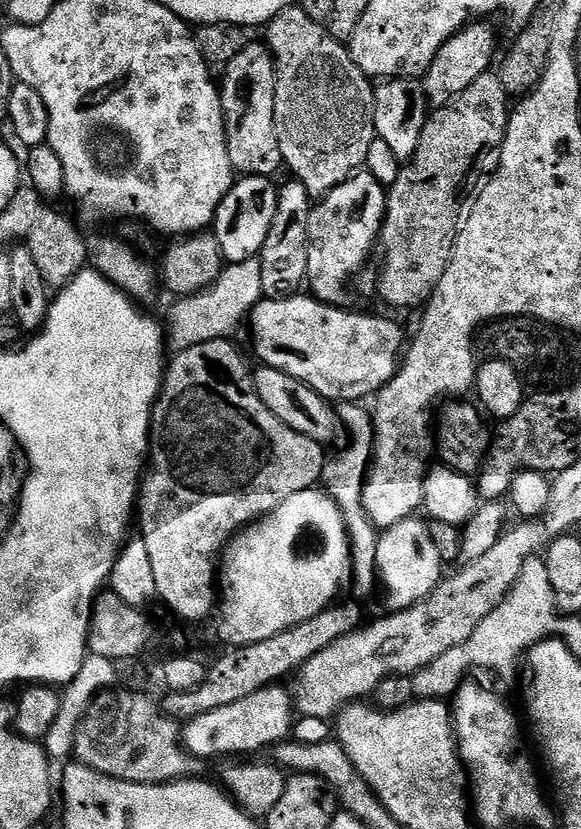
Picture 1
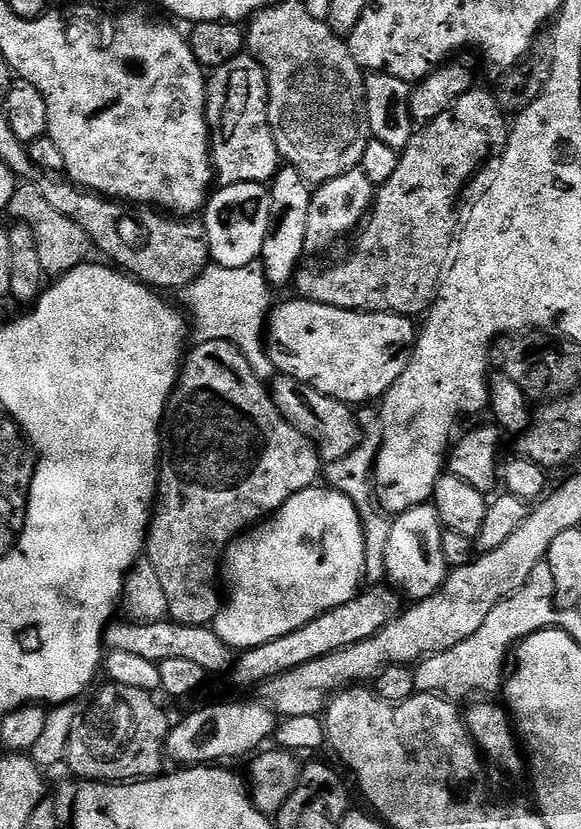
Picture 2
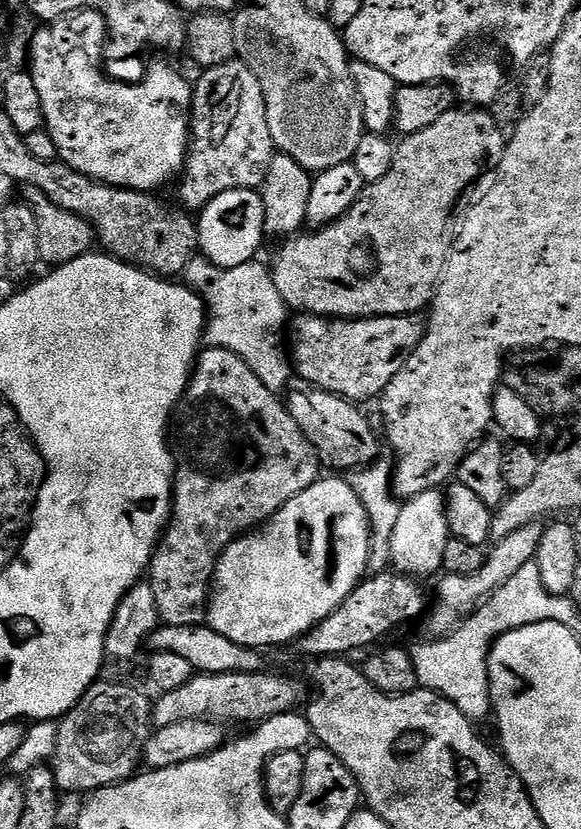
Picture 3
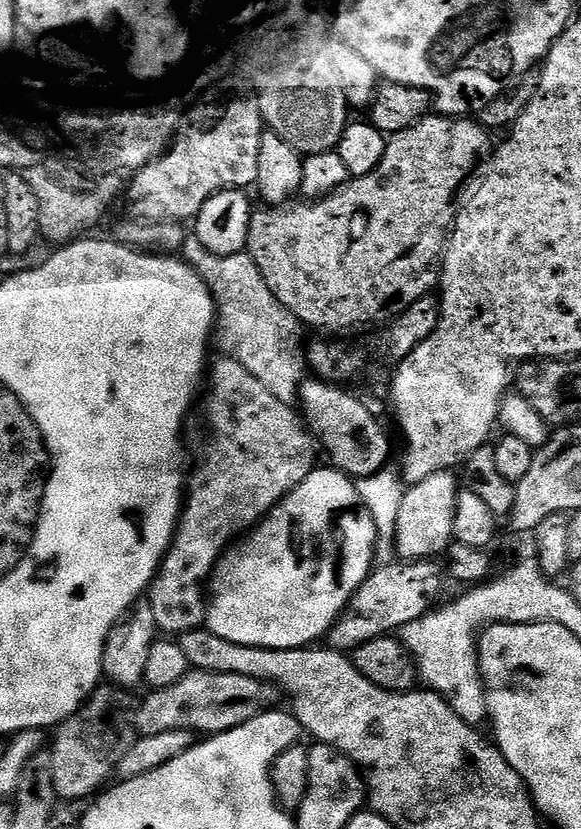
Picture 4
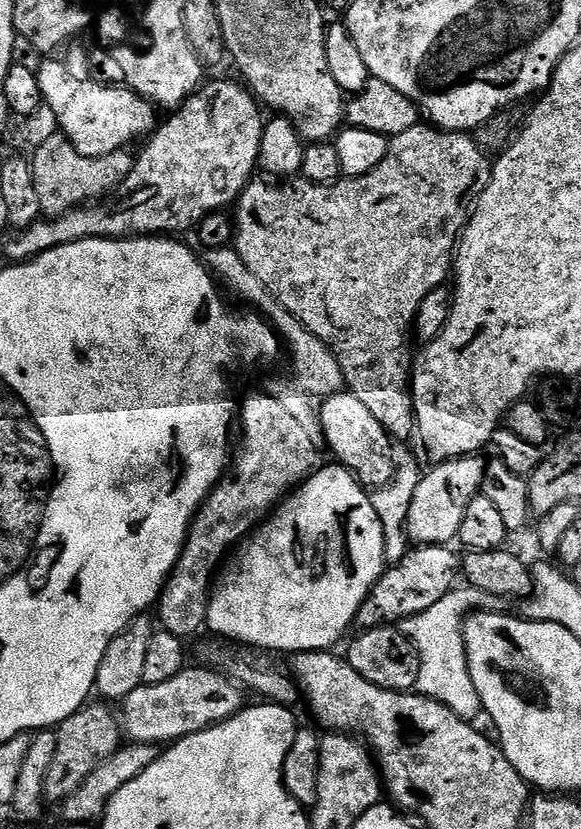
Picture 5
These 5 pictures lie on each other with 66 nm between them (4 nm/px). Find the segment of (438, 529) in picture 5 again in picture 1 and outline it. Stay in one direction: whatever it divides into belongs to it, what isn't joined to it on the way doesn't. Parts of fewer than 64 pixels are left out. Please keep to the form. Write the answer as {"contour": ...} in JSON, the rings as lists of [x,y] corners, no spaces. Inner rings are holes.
{"contour":[[[413,518],[398,522],[398,526],[390,526],[380,532],[380,541],[378,542],[378,562],[376,571],[378,573],[379,583],[384,584],[388,591],[388,612],[401,612],[418,602],[422,602],[432,591],[440,585],[442,579],[442,561],[438,558],[438,550],[434,547],[434,542],[430,542],[430,532],[427,523],[423,519]]]}

